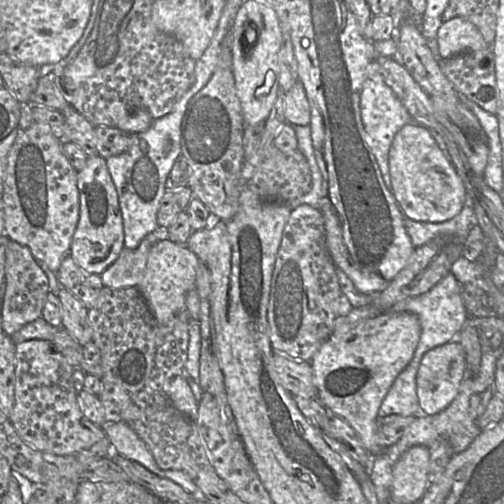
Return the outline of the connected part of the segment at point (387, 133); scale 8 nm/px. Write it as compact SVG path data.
M378 59L368 66L368 77L361 90L359 111L366 143L377 161L386 186L391 190L389 151L392 141L403 126L417 123L392 89L384 82Z

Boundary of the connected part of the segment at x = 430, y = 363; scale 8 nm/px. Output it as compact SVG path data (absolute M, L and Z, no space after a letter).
M457 341L432 348L423 355L416 377L417 396L422 413L434 415L450 405L465 378L465 363L464 350Z

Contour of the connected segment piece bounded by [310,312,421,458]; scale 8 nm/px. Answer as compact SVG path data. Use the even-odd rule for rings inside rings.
M384 312L357 322L346 332L334 330L310 361L318 400L332 415L351 425L374 458L385 451L376 436L380 405L397 376L411 362L420 335L416 314Z

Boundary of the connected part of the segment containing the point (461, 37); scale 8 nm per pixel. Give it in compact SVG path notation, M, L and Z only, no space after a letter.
M460 16L443 22L436 40L441 60L468 52L482 51L490 47L477 27Z

